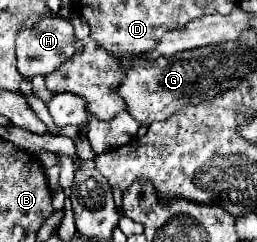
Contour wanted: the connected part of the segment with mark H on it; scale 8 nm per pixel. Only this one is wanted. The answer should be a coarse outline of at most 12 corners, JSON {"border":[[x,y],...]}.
{"border":[[40,18],[16,40],[24,78],[76,52],[70,20]]}

